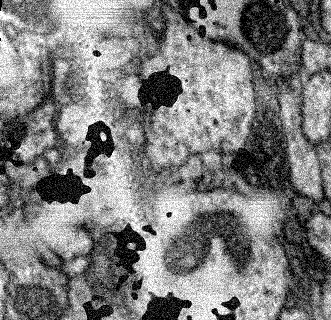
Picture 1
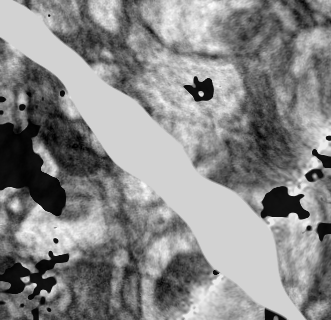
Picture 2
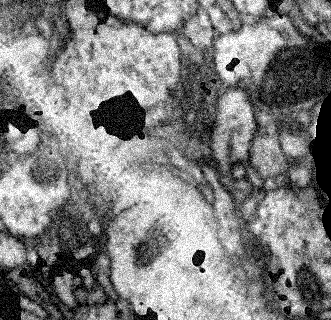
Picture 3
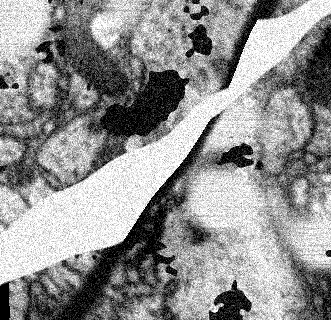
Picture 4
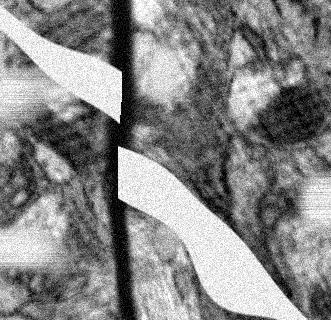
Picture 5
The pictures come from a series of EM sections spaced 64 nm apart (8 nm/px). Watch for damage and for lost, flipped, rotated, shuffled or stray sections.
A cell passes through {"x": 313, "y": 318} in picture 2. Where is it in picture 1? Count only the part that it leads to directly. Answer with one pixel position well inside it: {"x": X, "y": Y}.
{"x": 290, "y": 319}

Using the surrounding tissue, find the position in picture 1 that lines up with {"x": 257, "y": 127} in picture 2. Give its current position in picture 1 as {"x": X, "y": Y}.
{"x": 256, "y": 128}

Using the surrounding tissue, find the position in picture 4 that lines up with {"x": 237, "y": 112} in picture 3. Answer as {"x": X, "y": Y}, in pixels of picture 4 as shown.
{"x": 295, "y": 99}

